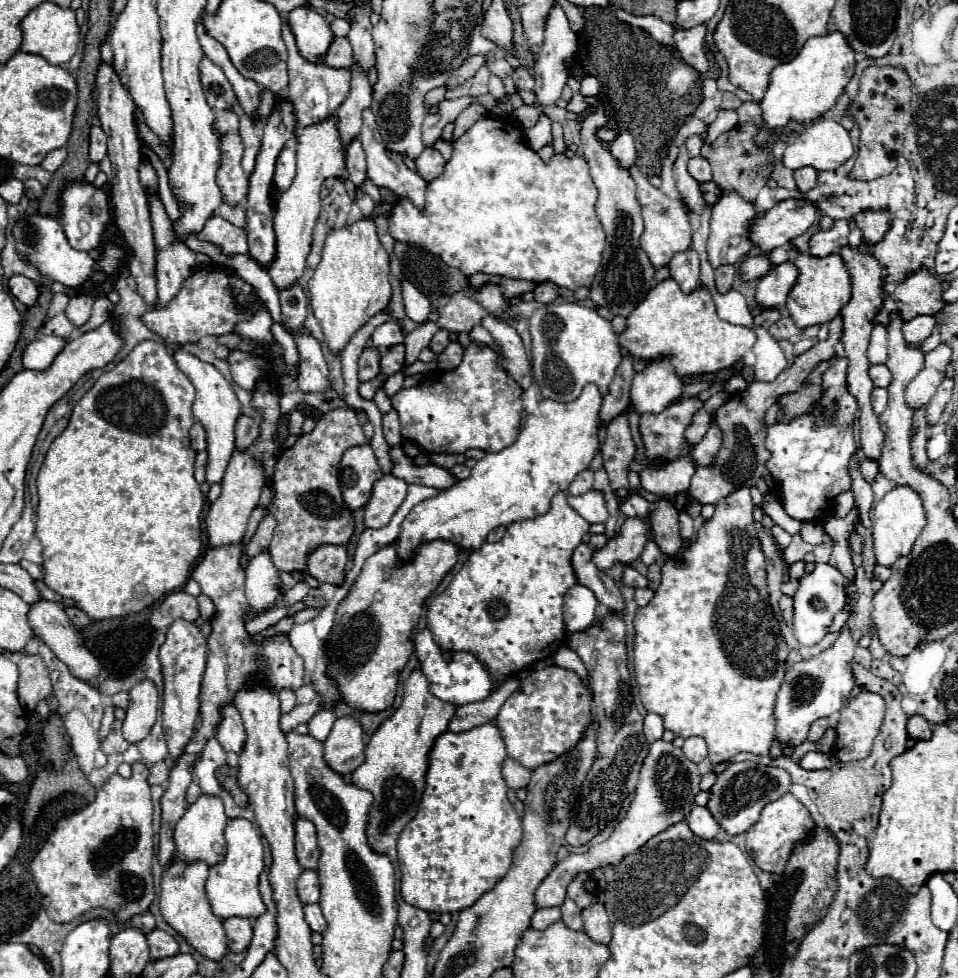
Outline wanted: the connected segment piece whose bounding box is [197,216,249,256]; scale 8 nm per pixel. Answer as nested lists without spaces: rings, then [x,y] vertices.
[[[209,218],[203,232],[197,234],[197,238],[201,240],[209,240],[217,246],[221,246],[223,254],[233,256],[233,254],[247,254],[247,234],[241,228],[235,228],[233,224],[229,224],[223,218]]]

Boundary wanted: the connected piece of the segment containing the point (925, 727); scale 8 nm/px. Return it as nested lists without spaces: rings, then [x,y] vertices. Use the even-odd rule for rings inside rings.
[[[911,716],[907,724],[907,732],[915,740],[929,740],[931,738],[931,724],[923,716]]]

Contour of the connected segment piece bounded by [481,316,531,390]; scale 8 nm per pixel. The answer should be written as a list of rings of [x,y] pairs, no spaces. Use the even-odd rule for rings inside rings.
[[[485,316],[481,324],[491,332],[491,336],[501,344],[503,348],[503,366],[509,372],[509,376],[527,390],[531,386],[531,364],[527,360],[523,342],[513,326],[503,324],[491,316]]]

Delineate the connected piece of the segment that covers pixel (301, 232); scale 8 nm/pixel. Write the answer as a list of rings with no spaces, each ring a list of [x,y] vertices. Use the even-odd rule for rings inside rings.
[[[329,116],[319,124],[311,124],[307,128],[297,130],[297,176],[289,186],[289,190],[283,192],[277,200],[277,210],[273,220],[277,246],[273,262],[267,264],[267,272],[275,282],[277,290],[291,288],[291,284],[299,282],[299,278],[303,276],[305,260],[311,250],[311,230],[319,218],[319,200],[321,200],[319,192],[325,178],[329,176],[343,178],[345,182],[349,180],[345,166],[345,146],[339,136],[337,116]]]

